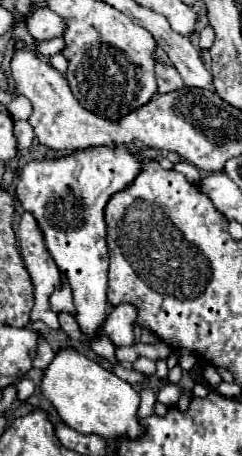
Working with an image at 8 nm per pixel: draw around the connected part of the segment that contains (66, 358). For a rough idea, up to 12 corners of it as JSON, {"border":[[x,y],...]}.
{"border":[[75,349],[43,371],[63,423],[141,439],[139,393]]}

